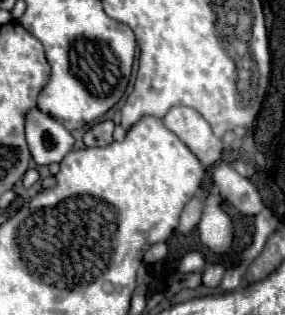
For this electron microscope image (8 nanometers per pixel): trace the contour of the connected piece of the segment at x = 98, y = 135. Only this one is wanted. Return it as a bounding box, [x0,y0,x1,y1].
[83,121,113,147]

